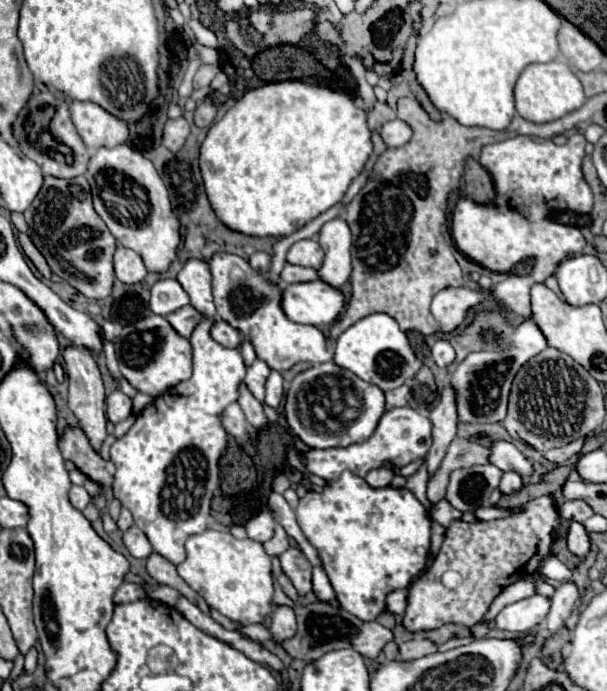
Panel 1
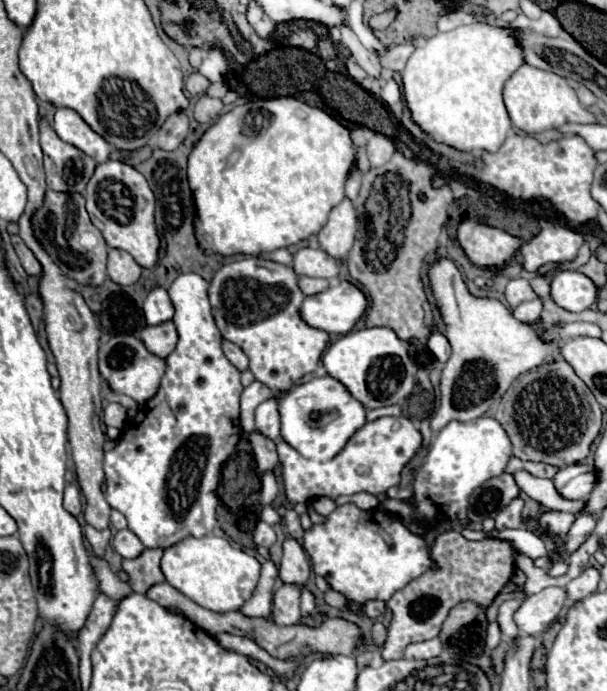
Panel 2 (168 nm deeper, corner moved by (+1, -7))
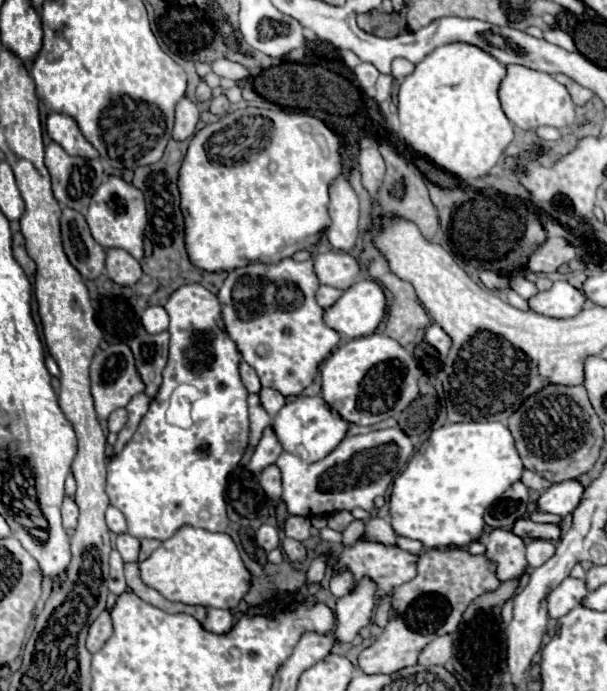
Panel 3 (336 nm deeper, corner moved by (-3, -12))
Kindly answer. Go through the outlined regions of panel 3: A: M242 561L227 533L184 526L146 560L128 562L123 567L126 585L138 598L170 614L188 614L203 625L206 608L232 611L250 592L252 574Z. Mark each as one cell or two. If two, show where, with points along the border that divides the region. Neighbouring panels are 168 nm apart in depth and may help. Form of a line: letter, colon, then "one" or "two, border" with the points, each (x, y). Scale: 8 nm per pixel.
A: two, border (139, 561), (141, 579), (147, 585), (153, 587), (170, 600), (206, 607)

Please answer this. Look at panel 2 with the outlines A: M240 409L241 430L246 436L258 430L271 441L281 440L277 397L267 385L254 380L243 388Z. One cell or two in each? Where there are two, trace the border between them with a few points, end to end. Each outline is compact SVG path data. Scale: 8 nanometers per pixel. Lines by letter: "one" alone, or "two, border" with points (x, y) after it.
A: two, border (273, 394), (254, 410), (254, 425), (256, 429)

